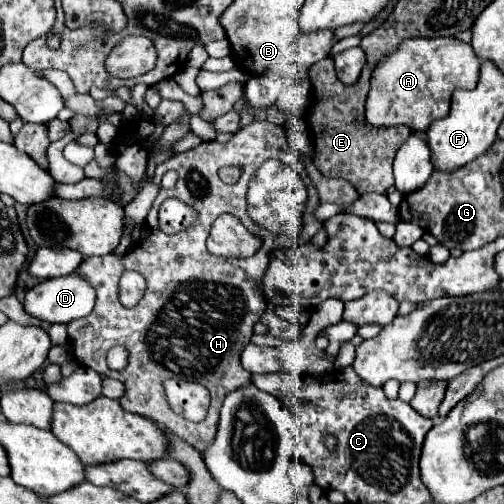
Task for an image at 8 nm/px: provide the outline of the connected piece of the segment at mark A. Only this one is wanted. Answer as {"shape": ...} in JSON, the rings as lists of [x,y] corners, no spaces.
{"shape":[[[408,38],[372,70],[366,120],[372,126],[406,124],[416,132],[426,132],[434,120],[448,114],[452,92],[456,88],[476,88],[478,76],[480,60],[470,44],[458,38]]]}

